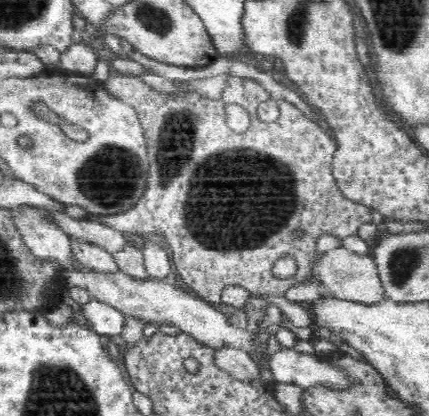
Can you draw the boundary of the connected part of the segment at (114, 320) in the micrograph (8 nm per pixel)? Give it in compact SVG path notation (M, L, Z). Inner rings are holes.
M92 298L82 306L79 317L83 325L93 332L108 337L120 335L123 332L125 318L126 316L120 310Z

